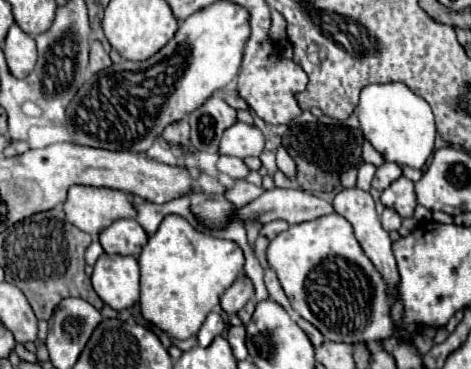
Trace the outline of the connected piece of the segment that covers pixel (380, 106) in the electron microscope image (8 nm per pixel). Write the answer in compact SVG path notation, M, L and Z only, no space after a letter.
M399 82L371 84L361 90L357 116L361 122L363 136L383 156L383 160L423 170L423 166L433 154L433 142L435 142L433 112L423 98L415 96L405 84Z

